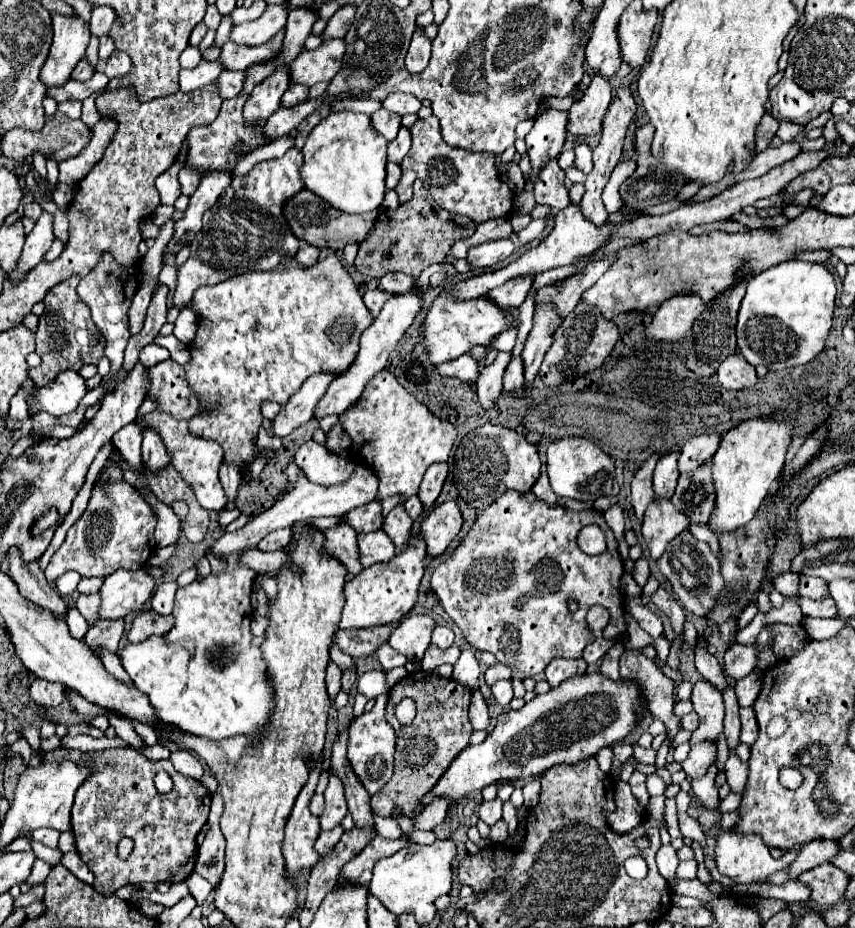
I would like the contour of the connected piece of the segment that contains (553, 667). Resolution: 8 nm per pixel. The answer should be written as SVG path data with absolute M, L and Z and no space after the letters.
M554 659L550 661L550 665L546 667L546 679L550 683L550 687L556 687L560 685L562 681L566 681L568 677L572 675L578 675L578 673L584 673L586 671L586 661L584 659Z

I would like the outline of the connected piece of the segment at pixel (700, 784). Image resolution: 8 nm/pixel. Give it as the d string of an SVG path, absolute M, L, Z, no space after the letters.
M716 761L708 767L708 773L702 777L702 779L694 779L692 781L692 791L700 797L700 801L704 803L704 807L708 811L718 811L718 805L720 805L720 797L718 797L718 789L714 785L714 777L718 773L718 767L716 767Z

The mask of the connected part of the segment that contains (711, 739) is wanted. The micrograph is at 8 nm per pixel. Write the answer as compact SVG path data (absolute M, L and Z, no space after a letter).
M698 681L692 689L694 711L700 715L700 725L690 737L690 745L696 743L718 743L724 731L724 701L722 693L710 681Z

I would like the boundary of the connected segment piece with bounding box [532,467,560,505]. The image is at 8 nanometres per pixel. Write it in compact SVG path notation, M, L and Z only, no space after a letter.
M542 467L542 475L540 475L540 479L534 483L532 493L534 493L538 499L546 501L548 505L560 505L560 497L550 489L548 475L546 475L546 467Z

